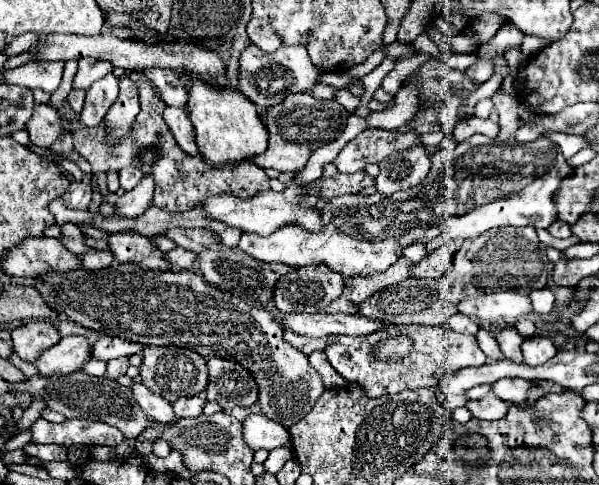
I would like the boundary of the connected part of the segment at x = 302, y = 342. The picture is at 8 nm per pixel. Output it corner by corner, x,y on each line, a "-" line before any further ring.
284,332
284,340
288,344
292,344
294,348
298,348
302,354
310,354
314,350
324,350
328,346
330,338
306,338
306,336
298,336
294,332

